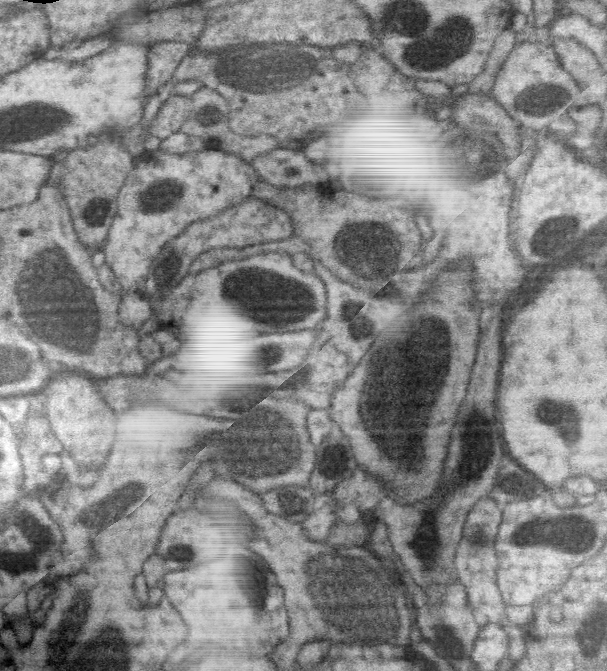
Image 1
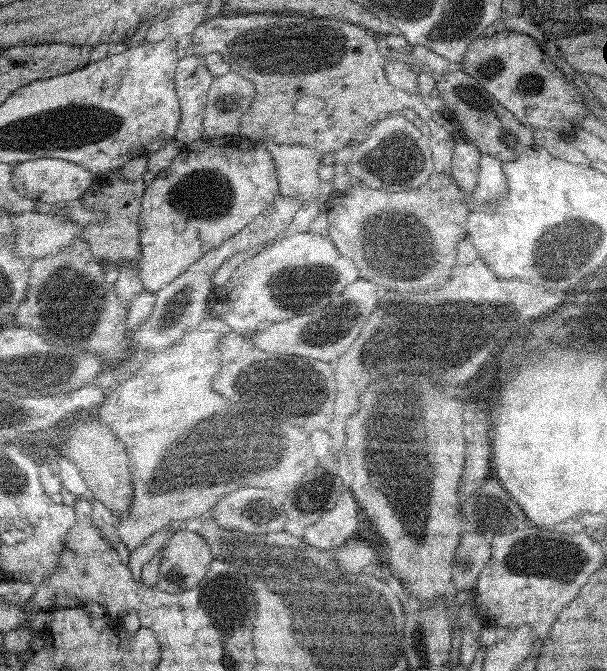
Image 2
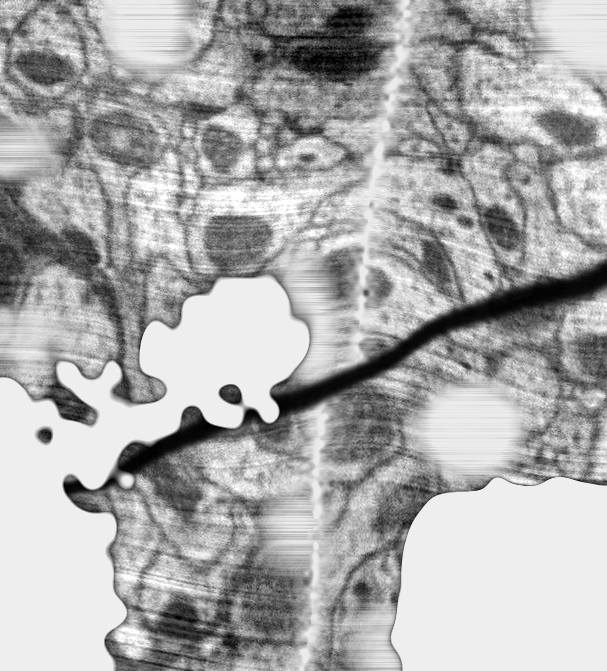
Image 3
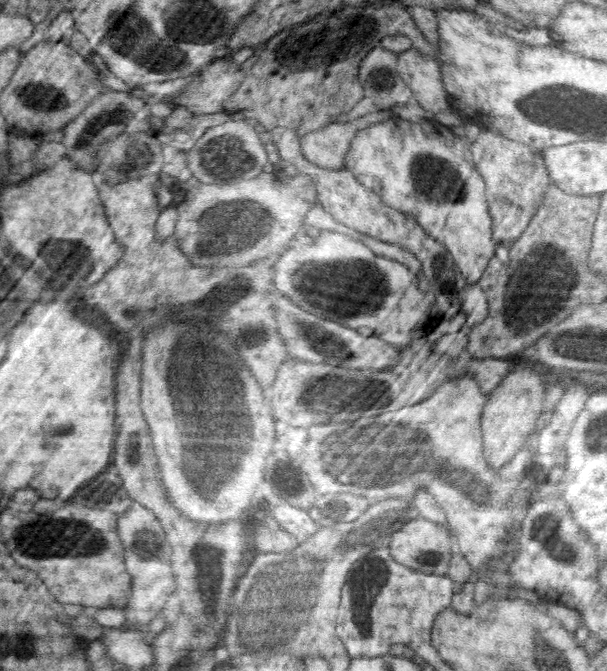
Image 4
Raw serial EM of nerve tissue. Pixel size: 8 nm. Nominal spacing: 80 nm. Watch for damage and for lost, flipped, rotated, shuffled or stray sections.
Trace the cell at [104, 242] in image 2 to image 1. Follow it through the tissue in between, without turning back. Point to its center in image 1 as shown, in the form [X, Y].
[91, 178]

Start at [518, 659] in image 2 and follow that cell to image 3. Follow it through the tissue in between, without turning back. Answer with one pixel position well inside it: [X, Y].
[131, 637]

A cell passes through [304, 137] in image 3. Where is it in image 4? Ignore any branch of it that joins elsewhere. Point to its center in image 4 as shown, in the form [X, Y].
[325, 148]

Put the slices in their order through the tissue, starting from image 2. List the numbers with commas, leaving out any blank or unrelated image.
2, 4, 1, 3

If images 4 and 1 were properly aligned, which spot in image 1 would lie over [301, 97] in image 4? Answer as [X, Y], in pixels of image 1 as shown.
[292, 118]

